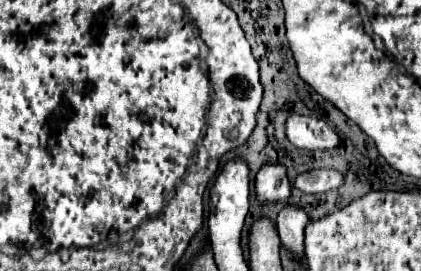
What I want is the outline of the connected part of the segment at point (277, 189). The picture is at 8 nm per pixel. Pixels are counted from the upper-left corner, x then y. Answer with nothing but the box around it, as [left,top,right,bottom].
[256,163,290,201]

